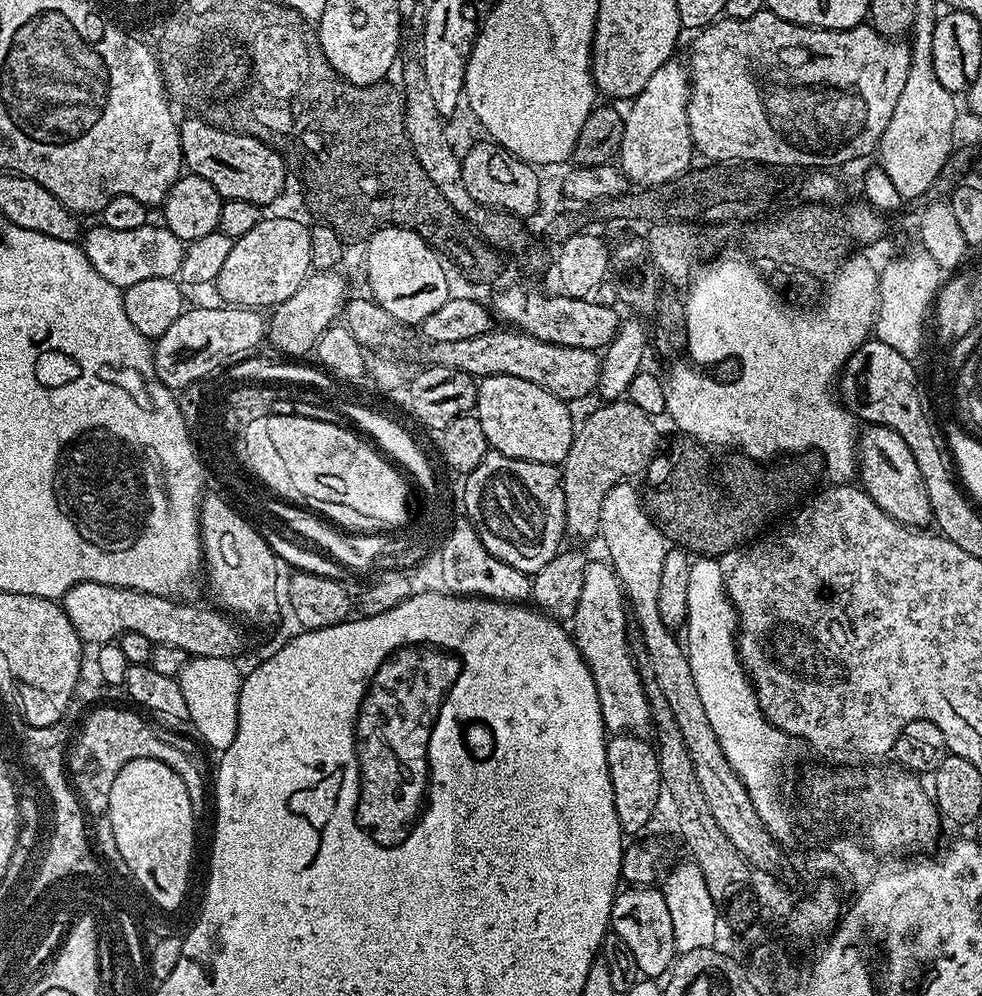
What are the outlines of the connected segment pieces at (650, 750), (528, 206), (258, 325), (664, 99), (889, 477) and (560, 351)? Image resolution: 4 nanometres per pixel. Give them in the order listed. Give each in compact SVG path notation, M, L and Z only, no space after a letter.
M627 733L611 735L606 742L607 769L610 770L611 788L614 790L615 813L625 835L642 831L653 821L655 801L662 796L662 780L655 747L643 737Z
M487 142L476 144L462 156L462 178L470 198L487 208L502 212L511 212L514 216L527 218L536 212L540 204L540 180L536 177L537 169L528 161L508 152L501 144Z
M219 307L181 312L170 330L154 341L154 370L167 388L181 390L196 380L204 380L215 368L223 369L229 362L255 353L255 348L265 343L266 316L263 311L248 307Z
M668 59L654 71L645 88L631 101L632 109L624 116L618 167L633 185L668 183L693 167L694 149L688 125L690 77L687 67L677 60Z
M881 424L865 427L859 433L858 484L882 511L890 514L890 518L894 518L907 528L924 530L933 523L930 498L926 494L926 482L902 434Z
M493 330L478 338L462 338L458 342L438 342L429 347L429 365L441 364L462 370L474 378L485 376L513 376L534 382L565 402L580 400L597 383L598 364L588 359L578 348L567 348L536 340L519 330Z

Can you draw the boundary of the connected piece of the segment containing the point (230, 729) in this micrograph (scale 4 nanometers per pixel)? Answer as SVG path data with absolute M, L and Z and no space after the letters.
M198 656L189 659L180 669L178 679L182 694L186 697L186 706L190 706L192 728L212 748L223 750L234 742L238 726L238 694L242 672L235 668L231 659L219 660Z

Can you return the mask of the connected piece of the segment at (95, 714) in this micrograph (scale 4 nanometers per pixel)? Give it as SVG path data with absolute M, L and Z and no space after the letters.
M128 708L94 709L89 714L80 737L71 741L70 751L66 756L66 771L80 803L86 810L108 809L110 786L114 786L118 770L122 770L126 762L134 762L134 758L154 758L158 762L166 762L170 770L176 769L176 750L180 744L163 740L155 732L157 729L139 711Z

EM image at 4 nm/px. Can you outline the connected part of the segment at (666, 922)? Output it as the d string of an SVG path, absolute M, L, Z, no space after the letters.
M628 886L617 891L616 901L612 904L610 928L618 934L618 938L622 938L622 942L626 942L626 946L630 946L641 977L660 978L660 975L663 977L671 969L678 953L669 907L666 906L666 898L659 887Z

